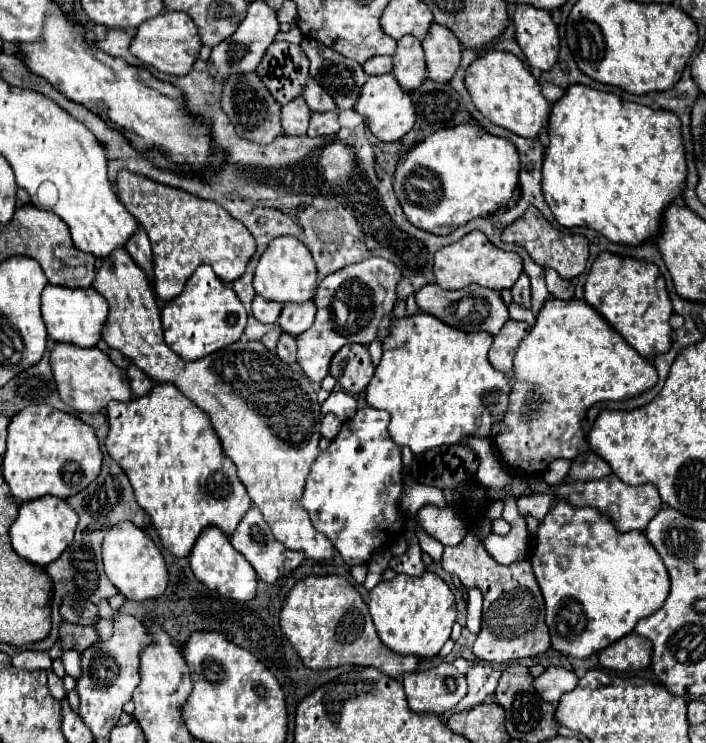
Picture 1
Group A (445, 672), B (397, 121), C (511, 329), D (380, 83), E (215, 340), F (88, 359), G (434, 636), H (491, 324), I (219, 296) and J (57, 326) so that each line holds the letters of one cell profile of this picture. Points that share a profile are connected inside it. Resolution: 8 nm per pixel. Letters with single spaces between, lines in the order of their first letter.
A
B D
C
E I
F
G
H
J

